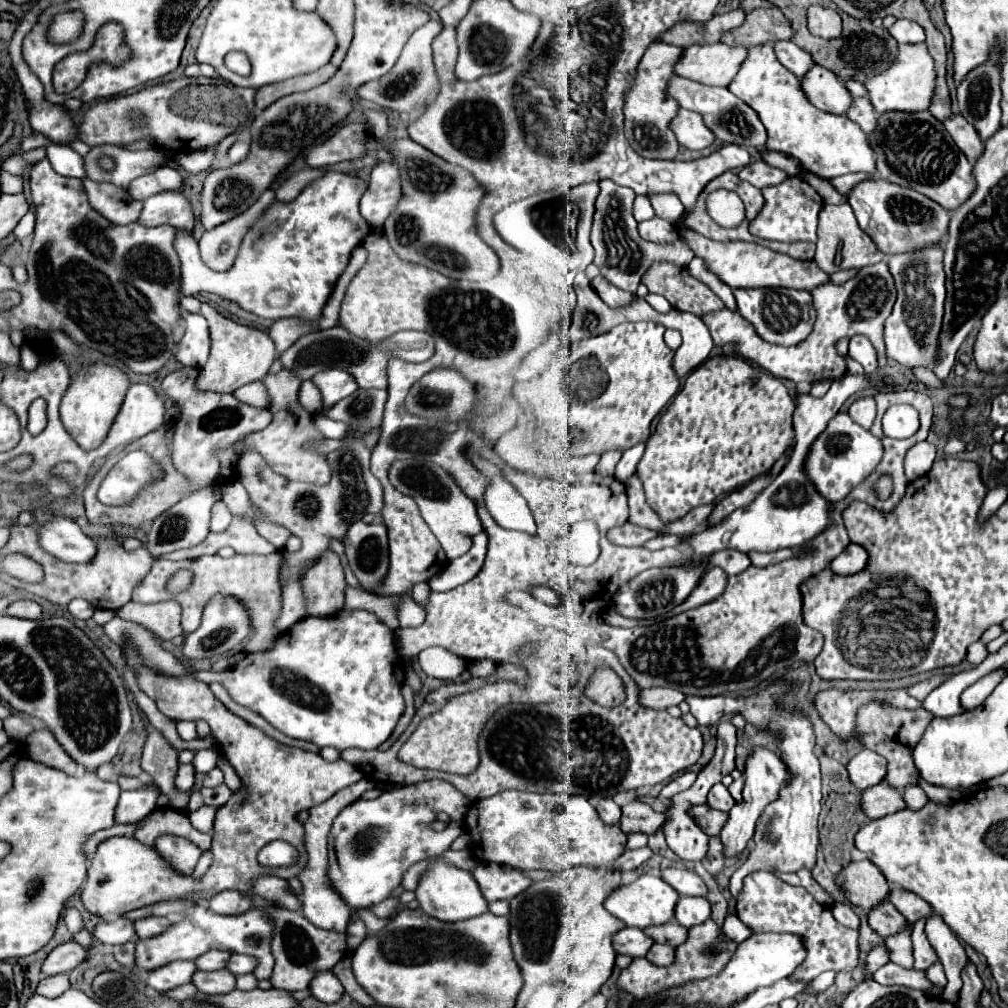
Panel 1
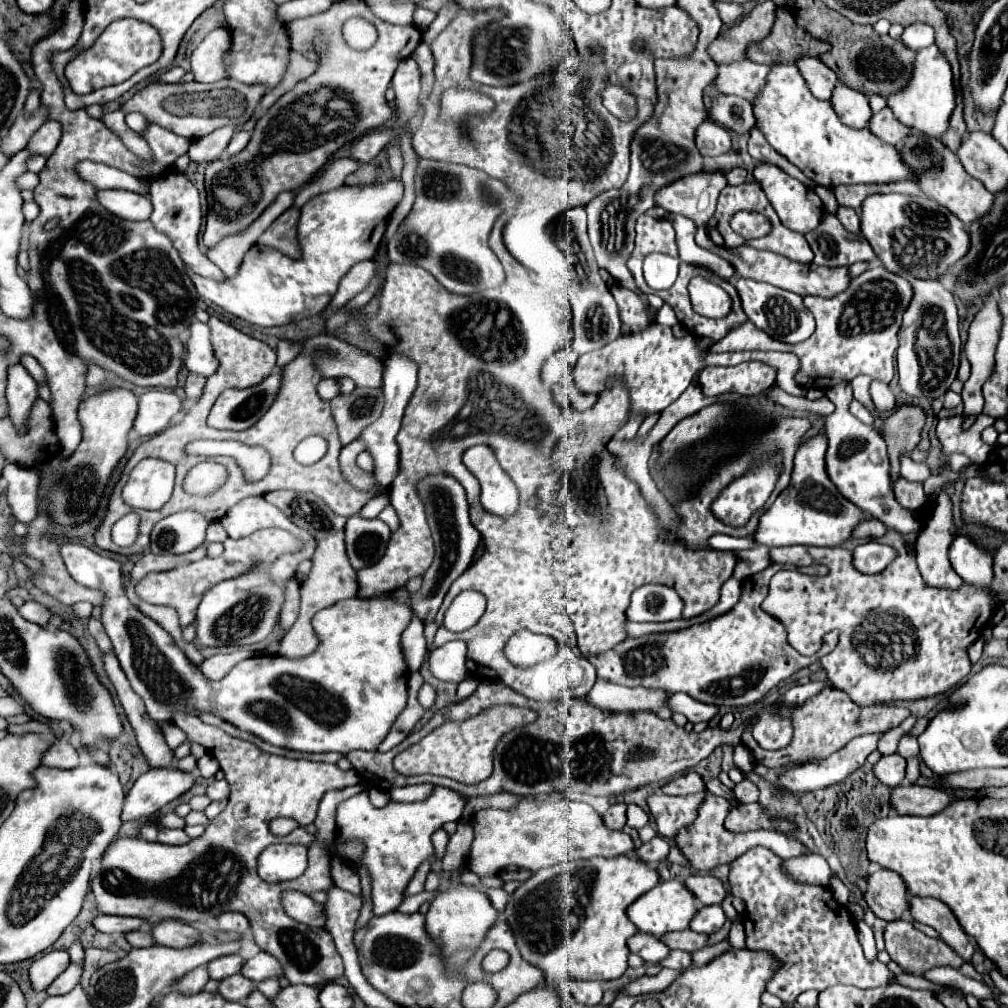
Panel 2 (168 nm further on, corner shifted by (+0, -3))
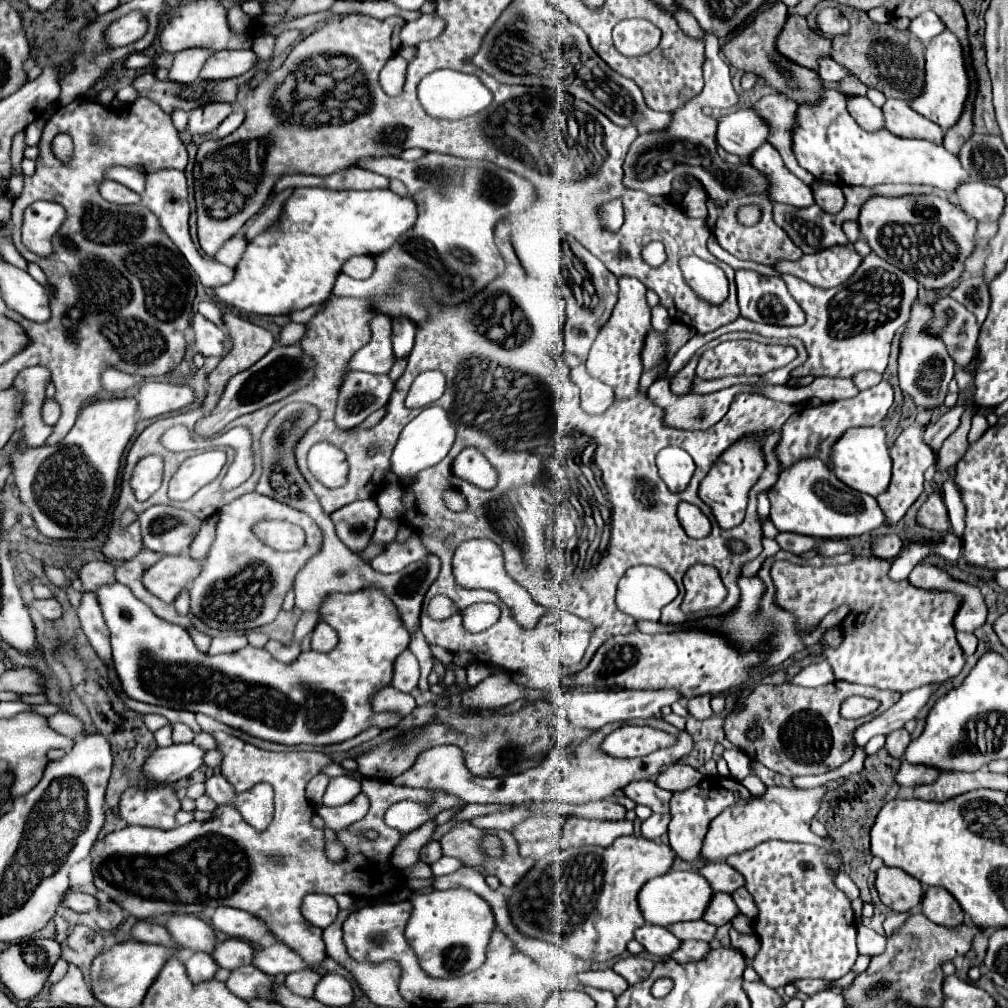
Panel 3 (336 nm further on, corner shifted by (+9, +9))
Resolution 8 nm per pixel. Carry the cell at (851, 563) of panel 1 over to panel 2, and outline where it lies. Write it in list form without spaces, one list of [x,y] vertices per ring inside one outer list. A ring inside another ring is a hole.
[[[879,542],[857,546],[853,552],[853,564],[863,574],[879,574],[895,558],[897,558],[897,550],[893,546],[879,544]]]

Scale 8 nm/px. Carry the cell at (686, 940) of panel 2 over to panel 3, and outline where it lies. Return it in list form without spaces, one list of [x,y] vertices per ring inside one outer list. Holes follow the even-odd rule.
[[[692,920],[692,922],[676,922],[676,924],[668,926],[668,930],[678,940],[704,940],[704,942],[710,942],[714,938],[716,926],[712,926],[704,920]]]

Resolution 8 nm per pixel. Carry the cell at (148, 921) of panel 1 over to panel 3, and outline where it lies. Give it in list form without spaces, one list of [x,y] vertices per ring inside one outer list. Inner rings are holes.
[[[172,914],[166,922],[166,928],[170,936],[176,940],[176,944],[190,948],[194,952],[204,950],[212,952],[216,944],[216,934],[214,930],[200,918],[192,914]]]

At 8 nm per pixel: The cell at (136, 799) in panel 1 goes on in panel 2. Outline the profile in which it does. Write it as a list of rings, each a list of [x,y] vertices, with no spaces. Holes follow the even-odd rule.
[[[151,768],[137,778],[125,796],[121,820],[139,820],[159,812],[165,804],[185,794],[195,784],[195,780],[197,778],[193,772],[183,772],[179,768]]]

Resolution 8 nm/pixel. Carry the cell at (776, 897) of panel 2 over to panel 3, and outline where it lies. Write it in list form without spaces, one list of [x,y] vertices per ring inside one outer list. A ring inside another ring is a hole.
[[[768,840],[750,850],[728,856],[726,864],[730,864],[736,872],[744,876],[744,888],[752,894],[756,902],[758,916],[754,918],[754,932],[760,940],[760,950],[750,964],[770,988],[782,988],[792,980],[802,978],[838,980],[852,970],[856,962],[854,910],[850,906],[850,898],[834,886],[826,870],[828,866],[840,868],[840,858],[834,858],[826,854],[826,850],[812,844]]]

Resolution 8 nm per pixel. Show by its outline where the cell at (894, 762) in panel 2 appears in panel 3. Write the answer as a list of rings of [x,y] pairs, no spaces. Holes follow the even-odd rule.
[[[902,728],[900,732],[892,732],[892,734],[886,738],[884,748],[886,748],[888,756],[892,756],[892,758],[902,758],[908,742],[910,742],[910,734]]]

